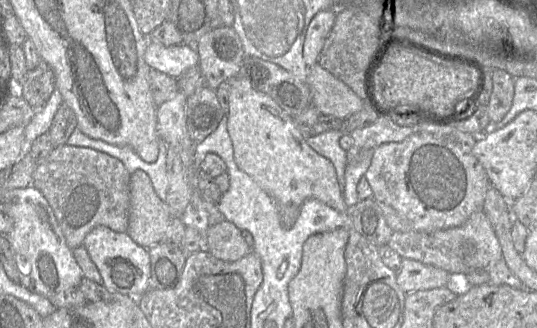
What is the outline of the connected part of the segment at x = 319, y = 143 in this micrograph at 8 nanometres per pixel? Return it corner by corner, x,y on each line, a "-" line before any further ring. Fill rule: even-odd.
335,129
307,138
310,147
333,164
342,191
348,164
348,153
341,148
339,142
343,133
344,131

